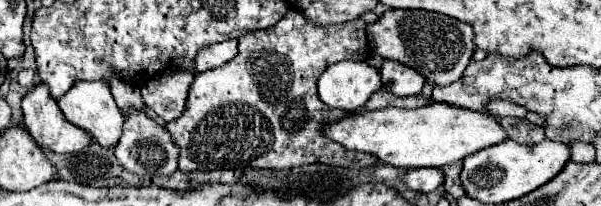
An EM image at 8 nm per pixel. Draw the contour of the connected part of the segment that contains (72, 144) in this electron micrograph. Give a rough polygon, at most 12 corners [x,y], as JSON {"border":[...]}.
{"border":[[45,83],[23,97],[23,123],[37,147],[75,153],[91,143]]}

